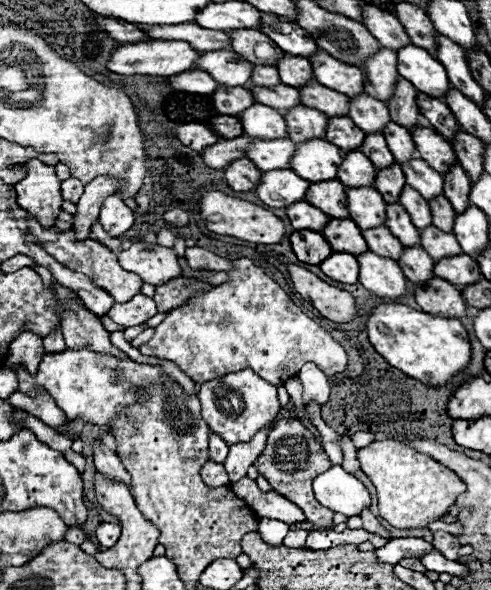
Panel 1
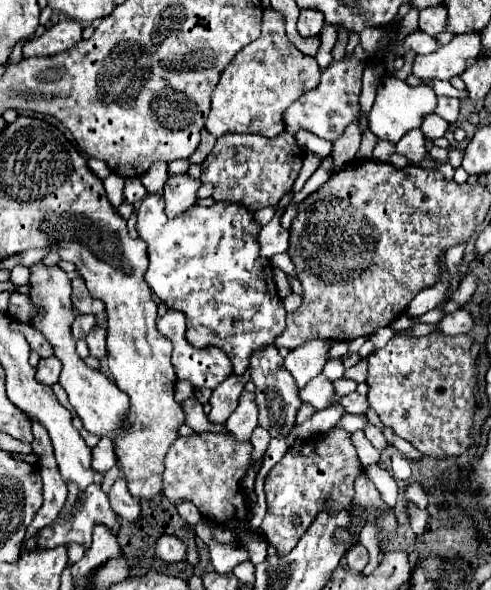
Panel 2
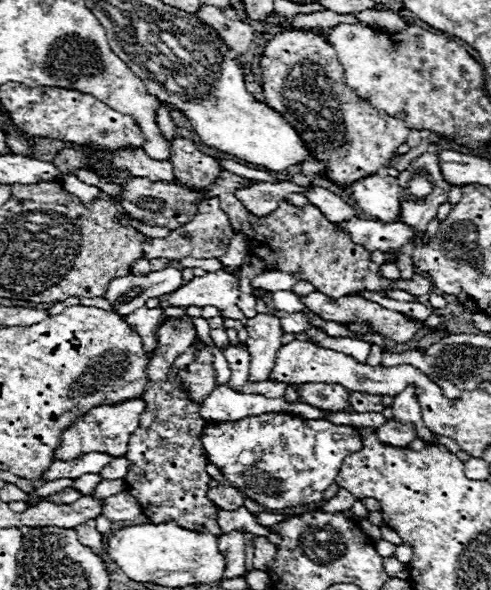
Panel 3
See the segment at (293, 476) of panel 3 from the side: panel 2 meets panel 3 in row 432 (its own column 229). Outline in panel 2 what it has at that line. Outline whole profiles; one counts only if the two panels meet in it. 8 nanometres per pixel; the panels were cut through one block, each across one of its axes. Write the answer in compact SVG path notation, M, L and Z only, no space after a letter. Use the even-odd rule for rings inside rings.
M160 192L156 196L146 196L138 208L136 230L140 238L148 244L148 270L146 282L152 292L166 304L168 310L178 310L186 316L186 338L194 348L216 346L226 352L234 372L244 374L250 364L250 356L274 344L276 336L284 332L286 310L276 292L276 282L272 276L272 266L268 258L260 256L260 246L256 242L260 224L254 222L254 214L246 206L232 202L214 202L210 208L192 206L176 218L164 214L164 198Z

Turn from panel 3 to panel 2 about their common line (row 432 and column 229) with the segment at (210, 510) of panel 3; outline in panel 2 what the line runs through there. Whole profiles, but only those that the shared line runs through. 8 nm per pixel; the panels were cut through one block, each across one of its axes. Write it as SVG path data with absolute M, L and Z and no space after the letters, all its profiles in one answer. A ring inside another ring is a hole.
M288 132L274 138L264 138L258 134L226 134L216 140L214 150L202 162L200 180L214 186L212 196L216 202L244 204L248 210L256 212L266 206L276 206L280 198L292 190L292 184L302 168L302 156L304 152Z

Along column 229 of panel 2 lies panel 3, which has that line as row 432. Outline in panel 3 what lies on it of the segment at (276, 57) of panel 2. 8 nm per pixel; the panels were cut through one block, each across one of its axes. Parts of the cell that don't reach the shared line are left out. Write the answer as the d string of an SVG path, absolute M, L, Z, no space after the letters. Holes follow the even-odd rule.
M134 398L130 402L120 402L114 406L96 406L86 416L72 422L72 426L62 434L62 444L56 452L58 460L72 460L88 452L104 452L110 456L124 456L128 450L128 438L138 428L138 420L142 410L146 410L146 402L142 398Z

